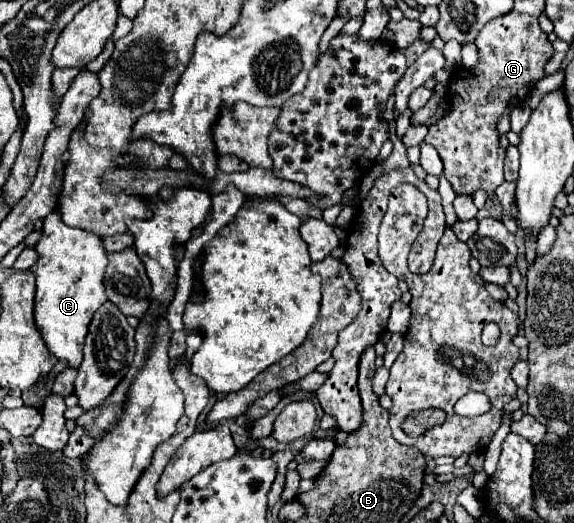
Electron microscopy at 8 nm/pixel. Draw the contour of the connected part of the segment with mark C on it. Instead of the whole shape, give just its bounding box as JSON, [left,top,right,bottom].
[31,212,107,368]

